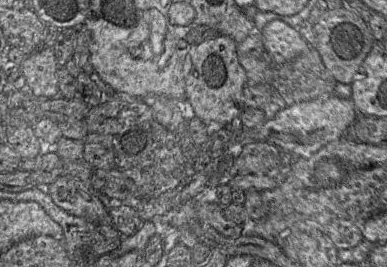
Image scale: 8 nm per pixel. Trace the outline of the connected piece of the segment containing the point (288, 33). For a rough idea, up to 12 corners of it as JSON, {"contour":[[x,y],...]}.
{"contour":[[282,20],[260,33],[279,65],[310,48],[297,29]]}

